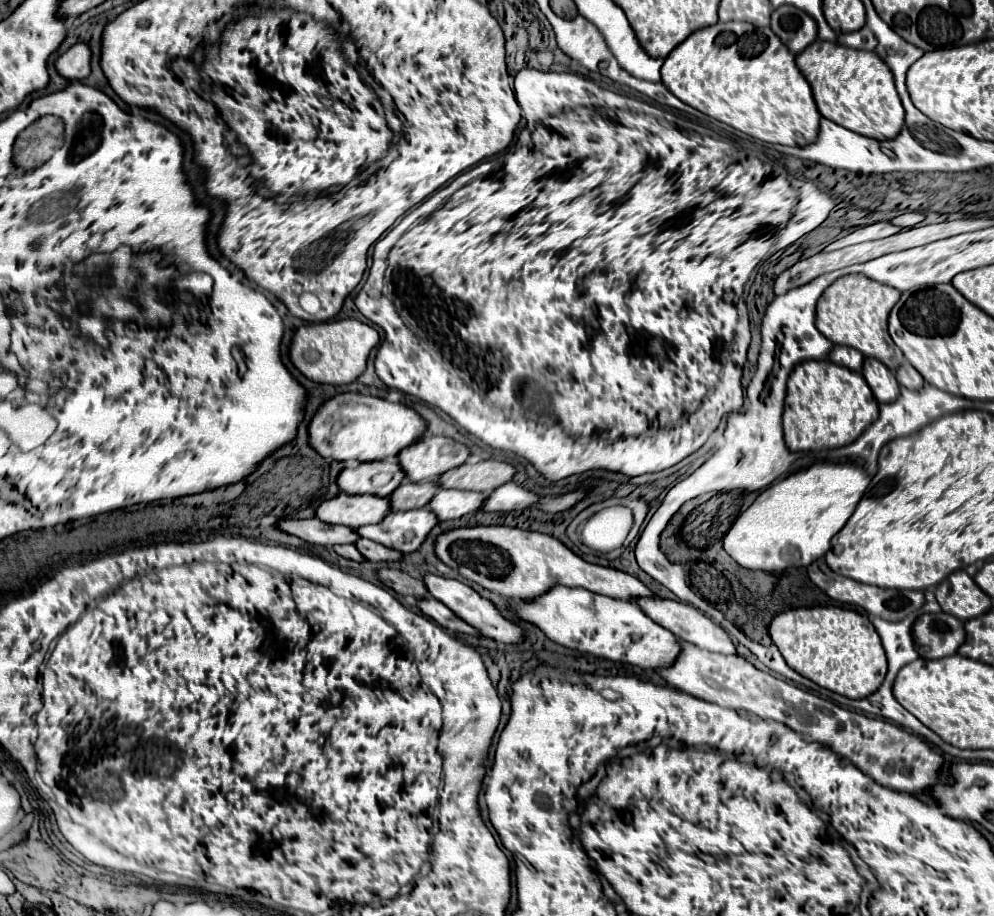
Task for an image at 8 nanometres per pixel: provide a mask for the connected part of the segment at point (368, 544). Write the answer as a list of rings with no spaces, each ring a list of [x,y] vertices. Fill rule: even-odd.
[[[359,538],[359,540],[355,542],[355,546],[357,546],[357,550],[359,550],[369,562],[395,562],[395,560],[401,558],[401,552],[389,550],[389,548],[381,546],[381,544],[375,544],[375,542],[367,540],[367,538]]]

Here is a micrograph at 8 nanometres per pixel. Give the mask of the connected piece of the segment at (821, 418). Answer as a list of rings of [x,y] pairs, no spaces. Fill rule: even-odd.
[[[807,360],[793,368],[787,380],[783,436],[791,452],[841,448],[859,438],[875,422],[879,404],[861,374],[835,366],[829,360]]]

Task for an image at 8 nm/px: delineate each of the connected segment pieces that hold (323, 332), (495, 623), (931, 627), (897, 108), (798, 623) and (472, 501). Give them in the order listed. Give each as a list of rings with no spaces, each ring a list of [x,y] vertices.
[[[359,320],[303,324],[293,336],[289,360],[305,378],[317,384],[333,384],[333,386],[351,384],[365,372],[367,356],[377,344],[379,344],[377,330]]]
[[[425,574],[423,576],[423,582],[429,590],[429,594],[433,598],[437,598],[439,602],[443,602],[449,610],[453,610],[459,618],[463,618],[463,622],[467,622],[469,626],[473,626],[475,630],[479,630],[483,636],[489,636],[489,638],[495,638],[495,640],[501,640],[505,644],[509,642],[521,642],[523,640],[523,632],[517,624],[513,624],[511,620],[505,620],[499,610],[485,598],[481,598],[471,586],[459,582],[459,580],[451,580],[451,578],[443,578],[443,576],[437,576],[437,574]]]
[[[947,612],[921,614],[913,626],[917,652],[925,660],[939,660],[957,654],[965,642],[963,622]]]
[[[815,40],[797,56],[797,66],[811,84],[813,98],[823,118],[875,140],[889,140],[901,132],[905,110],[889,66],[875,52]]]
[[[837,606],[785,610],[773,618],[769,634],[793,670],[841,696],[865,698],[881,686],[887,674],[887,658],[875,626],[853,610]]]
[[[439,490],[435,498],[427,504],[431,512],[437,514],[439,520],[455,520],[465,514],[477,512],[485,500],[485,494],[479,492],[463,492],[463,490]]]

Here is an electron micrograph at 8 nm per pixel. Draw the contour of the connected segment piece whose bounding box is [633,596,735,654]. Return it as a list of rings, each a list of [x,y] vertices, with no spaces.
[[[643,596],[643,598],[635,598],[633,602],[639,604],[639,608],[653,622],[657,622],[663,628],[667,628],[677,638],[681,638],[685,642],[691,642],[691,644],[695,644],[699,648],[719,652],[719,654],[735,654],[735,646],[733,646],[731,638],[727,636],[727,632],[719,624],[709,620],[705,614],[701,614],[697,608],[693,608],[691,604],[685,604],[685,602],[679,602],[679,600],[665,600],[665,598],[657,598],[657,596]]]

